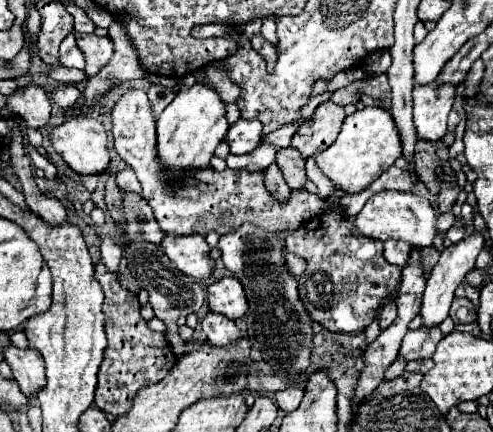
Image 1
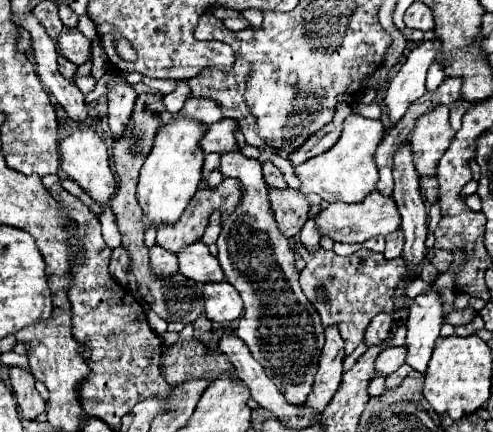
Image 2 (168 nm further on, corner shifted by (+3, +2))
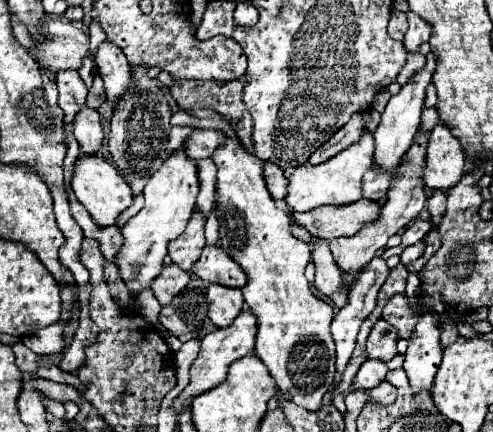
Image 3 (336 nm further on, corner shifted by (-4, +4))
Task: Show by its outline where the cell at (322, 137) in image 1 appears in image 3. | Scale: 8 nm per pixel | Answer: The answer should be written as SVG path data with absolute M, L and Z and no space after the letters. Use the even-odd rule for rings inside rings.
M353 114L351 120L349 120L337 134L333 134L331 140L327 140L319 150L315 150L315 154L311 154L309 162L311 162L313 166L327 162L327 160L333 158L335 154L339 154L339 152L343 152L345 148L349 148L351 144L359 142L363 130L365 130L363 116L361 116L361 114Z

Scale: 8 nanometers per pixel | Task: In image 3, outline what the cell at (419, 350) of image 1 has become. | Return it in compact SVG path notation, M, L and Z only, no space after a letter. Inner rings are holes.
M375 360L363 362L363 366L359 368L359 372L353 378L353 390L359 390L359 388L365 390L365 388L379 386L385 380L387 372L389 372L389 368L385 362L375 362Z

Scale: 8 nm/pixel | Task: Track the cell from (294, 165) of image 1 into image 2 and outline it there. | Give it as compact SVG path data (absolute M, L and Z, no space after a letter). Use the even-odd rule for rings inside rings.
M264 162L262 170L264 170L264 180L268 186L274 186L274 188L286 188L288 186L282 172L272 162Z

